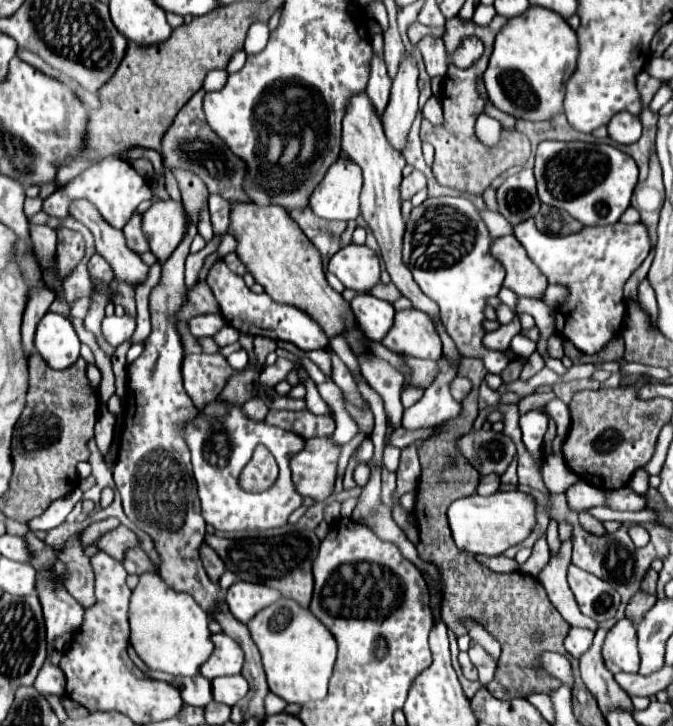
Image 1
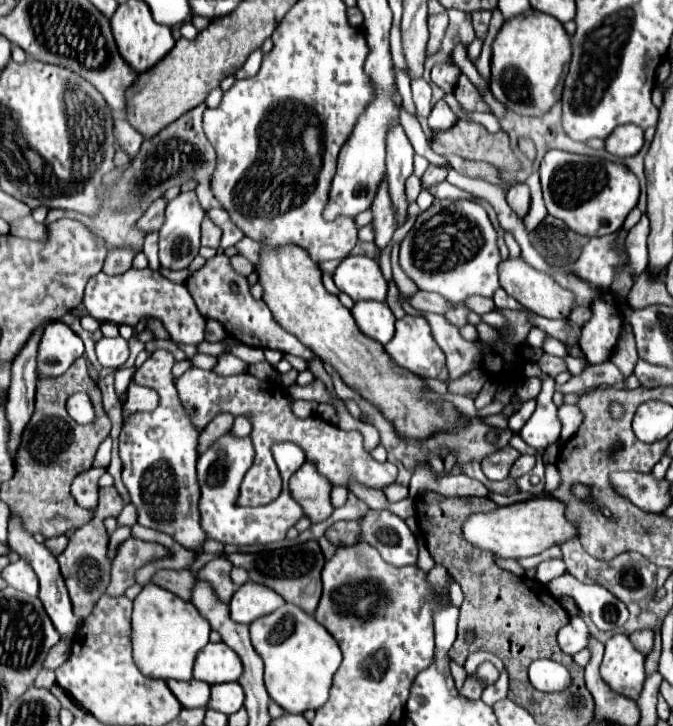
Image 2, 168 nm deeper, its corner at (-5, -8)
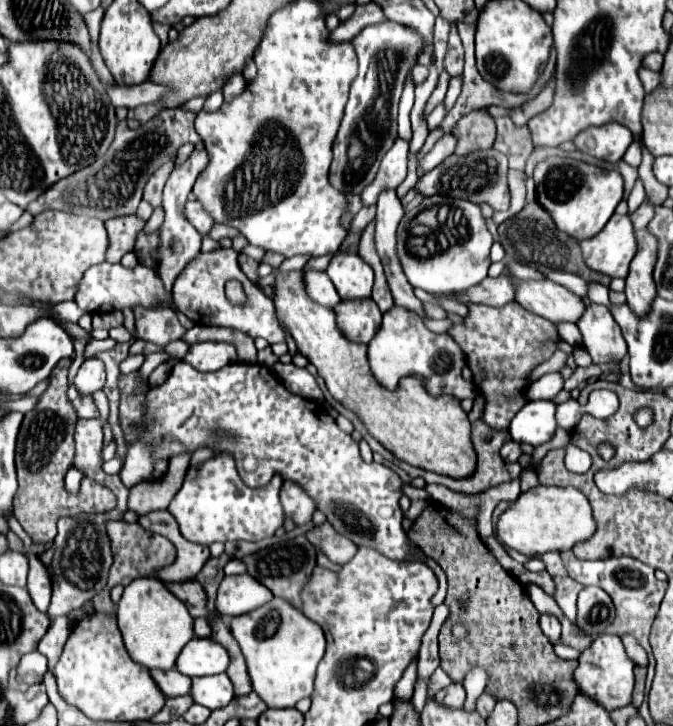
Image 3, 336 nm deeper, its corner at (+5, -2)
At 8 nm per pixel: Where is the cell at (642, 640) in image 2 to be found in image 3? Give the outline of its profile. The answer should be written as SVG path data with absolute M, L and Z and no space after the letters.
M624 634L622 636L622 644L630 656L630 660L634 660L638 666L646 666L648 664L648 656L646 656L646 650L638 644L638 640L630 634Z

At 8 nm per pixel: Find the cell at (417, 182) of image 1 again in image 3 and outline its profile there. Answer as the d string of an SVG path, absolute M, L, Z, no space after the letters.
M444 134L444 136L434 144L434 148L420 160L422 172L426 174L426 172L434 170L434 168L436 168L438 164L442 164L442 160L448 158L452 152L454 152L454 136L452 136L452 134Z

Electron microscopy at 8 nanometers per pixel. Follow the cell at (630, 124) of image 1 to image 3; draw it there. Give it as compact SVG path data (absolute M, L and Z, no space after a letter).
M606 124L606 126L590 126L590 130L582 130L578 138L574 138L574 144L578 150L600 158L608 162L618 162L626 148L632 144L634 136L626 126L616 124Z

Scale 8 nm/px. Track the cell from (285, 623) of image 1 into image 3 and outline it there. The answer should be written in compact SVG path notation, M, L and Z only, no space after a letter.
M274 598L248 614L232 618L230 630L246 658L252 688L268 708L290 708L298 700L312 696L316 666L326 648L326 638L318 624L308 620L290 602Z

